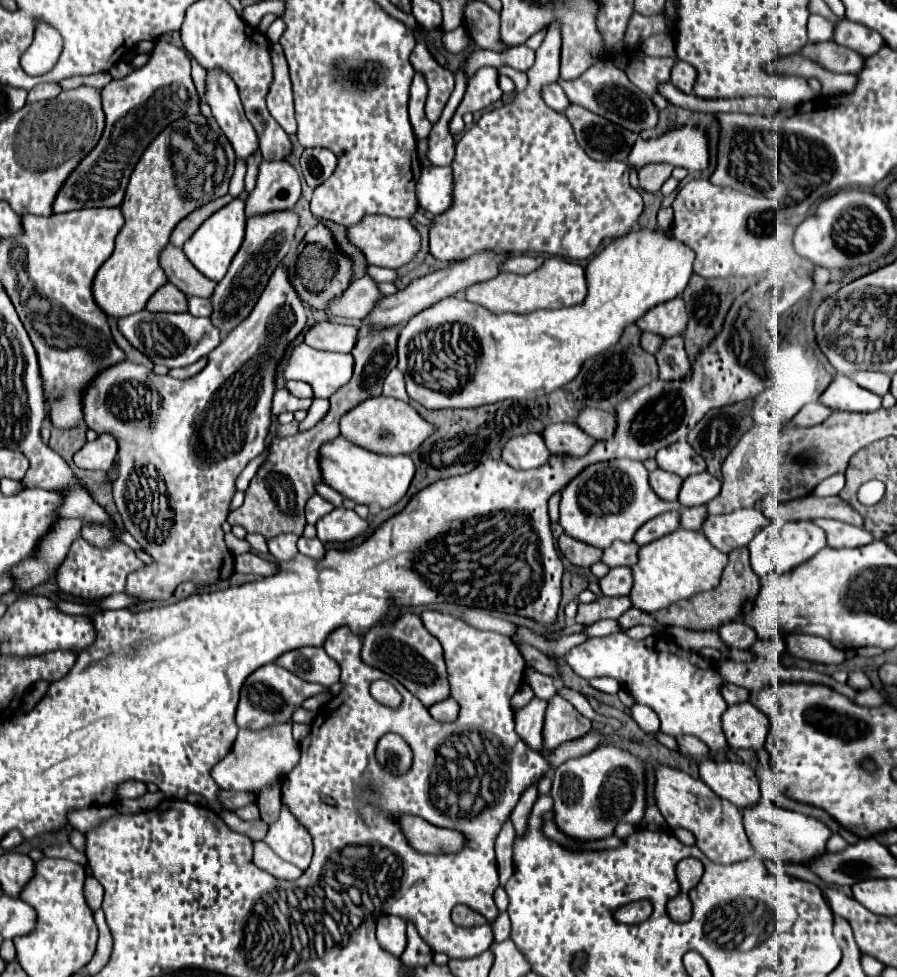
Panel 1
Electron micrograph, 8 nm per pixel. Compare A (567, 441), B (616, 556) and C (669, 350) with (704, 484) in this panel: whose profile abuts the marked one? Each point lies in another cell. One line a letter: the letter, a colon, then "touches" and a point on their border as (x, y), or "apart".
A: apart
B: apart
C: apart

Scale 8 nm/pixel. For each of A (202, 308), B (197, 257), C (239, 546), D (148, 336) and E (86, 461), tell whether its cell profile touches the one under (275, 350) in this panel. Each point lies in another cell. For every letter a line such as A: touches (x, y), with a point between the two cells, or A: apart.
A: apart
B: apart
C: touches (227, 546)
D: touches (216, 347)
E: touches (116, 444)

